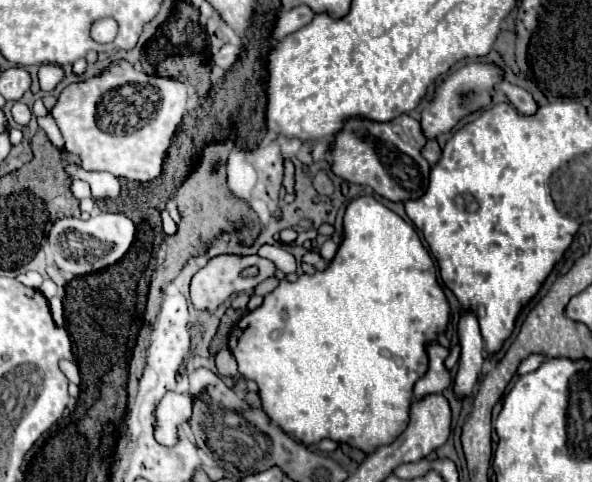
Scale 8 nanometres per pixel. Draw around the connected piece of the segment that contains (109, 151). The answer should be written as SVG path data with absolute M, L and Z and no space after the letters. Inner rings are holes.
M120 60L114 62L110 68L106 68L102 76L88 78L64 88L52 110L52 116L66 140L66 148L72 154L80 156L80 162L86 170L108 170L120 178L148 182L154 180L162 170L170 138L174 136L178 124L186 114L186 104L188 104L188 84L184 82L184 78L180 80L154 78L134 70L134 66L128 64L126 60ZM126 84L148 88L156 92L158 98L150 106L128 106L116 128L104 130L98 124L96 108L106 92L118 90Z

